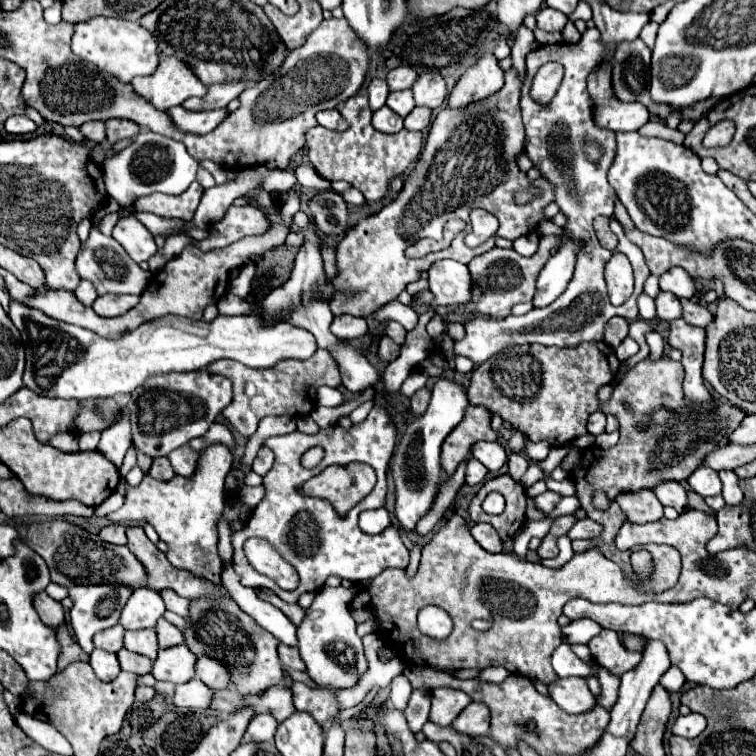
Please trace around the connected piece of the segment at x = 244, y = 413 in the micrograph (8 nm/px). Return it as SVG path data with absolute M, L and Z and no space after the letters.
M318 349L312 355L312 359L308 359L308 363L286 359L284 363L278 363L272 369L252 369L232 359L218 359L216 363L210 363L206 369L212 375L222 375L232 381L234 397L232 403L222 411L222 415L244 437L250 437L256 431L258 423L268 415L288 415L288 417L302 417L304 413L310 415L310 411L316 407L316 389L322 383L336 387L340 387L342 383L336 359L328 349Z

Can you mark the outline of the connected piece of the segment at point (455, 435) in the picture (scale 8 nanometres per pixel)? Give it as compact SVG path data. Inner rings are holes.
M474 405L468 407L464 423L460 423L460 427L456 427L442 443L442 469L446 475L454 475L456 467L468 459L472 445L480 439L498 441L500 433L492 429L492 411L488 411L488 407Z

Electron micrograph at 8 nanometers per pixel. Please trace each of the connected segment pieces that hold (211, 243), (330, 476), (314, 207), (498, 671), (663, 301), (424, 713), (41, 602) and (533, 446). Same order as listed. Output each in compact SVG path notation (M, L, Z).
M232 205L220 221L216 221L208 227L210 237L204 241L194 241L194 245L200 245L202 251L228 247L230 243L234 243L242 237L266 233L270 229L270 225L272 223L266 217L266 213L262 213L262 209L258 209L256 205L246 205L246 207Z
M350 463L346 467L330 465L316 477L308 479L302 487L302 495L322 497L334 503L336 511L344 515L356 501L360 501L374 487L374 469L362 463Z
M328 189L322 193L316 193L310 201L310 215L316 221L318 229L326 235L338 235L342 237L348 227L348 207L340 193Z
M490 665L490 667L486 667L486 669L482 669L480 673L478 673L478 681L486 681L486 683L502 683L504 679L508 677L508 671L504 669L504 667L500 667L500 665Z
M660 291L656 295L656 317L662 321L674 321L678 317L682 317L682 307L680 307L680 299L668 291Z
M416 689L408 701L408 707L404 709L406 721L414 733L422 731L422 725L428 721L428 711L430 711L430 691Z
M44 591L34 597L34 609L38 611L42 623L44 623L46 627L54 629L54 631L66 623L66 615L64 615L62 605L60 605L58 601L50 599Z
M526 441L526 447L524 447L524 453L526 453L530 459L534 459L534 461L542 461L542 459L546 459L548 451L550 451L550 445L544 443L544 441L540 441L540 443Z

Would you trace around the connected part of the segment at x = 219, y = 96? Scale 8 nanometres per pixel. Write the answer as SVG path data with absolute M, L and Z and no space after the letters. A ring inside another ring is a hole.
M222 83L222 85L212 85L208 87L208 93L198 99L192 97L188 99L182 107L188 111L212 111L212 109L222 109L226 107L232 99L236 99L242 91L246 89L246 83Z

